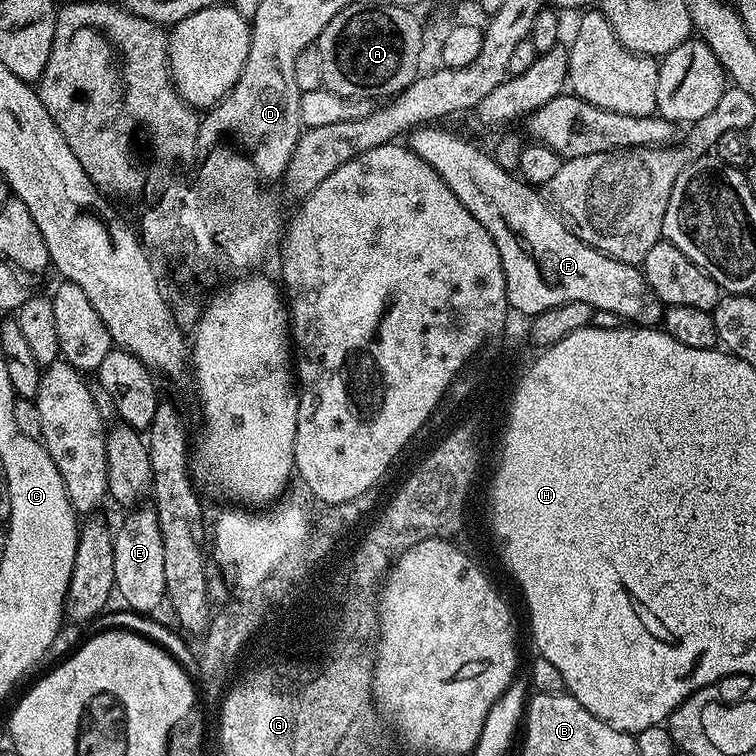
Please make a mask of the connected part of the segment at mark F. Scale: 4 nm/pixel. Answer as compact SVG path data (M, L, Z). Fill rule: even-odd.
M421 126L413 128L406 136L406 147L422 158L422 162L426 162L430 167L438 173L439 176L446 182L446 186L450 186L450 190L454 194L454 198L458 198L458 202L462 202L462 206L466 206L466 210L470 210L470 214L474 214L474 218L478 218L478 222L482 222L482 226L486 230L486 234L490 234L490 238L494 238L494 246L498 246L498 258L502 258L502 270L506 278L506 298L508 299L508 307L513 313L521 312L525 318L537 316L540 312L550 310L559 304L566 302L586 302L596 312L609 312L616 316L617 321L627 322L632 326L656 326L663 321L665 305L660 303L652 288L644 280L644 273L637 265L627 264L621 260L615 260L599 252L597 248L591 248L589 244L584 244L574 233L564 225L563 220L548 207L548 201L533 185L525 184L520 179L519 175L502 170L502 166L498 166L498 162L487 151L483 152L476 144L471 144L464 136L459 136L456 132L451 132L448 128L440 128L444 126Z

